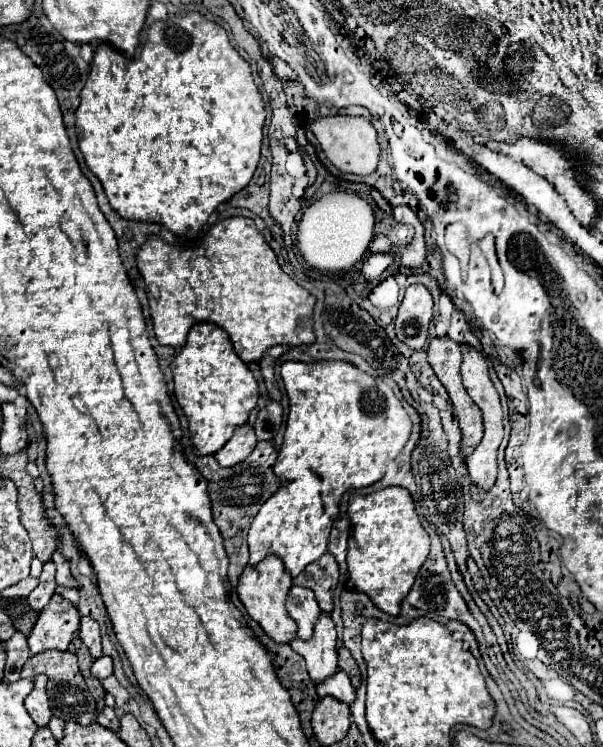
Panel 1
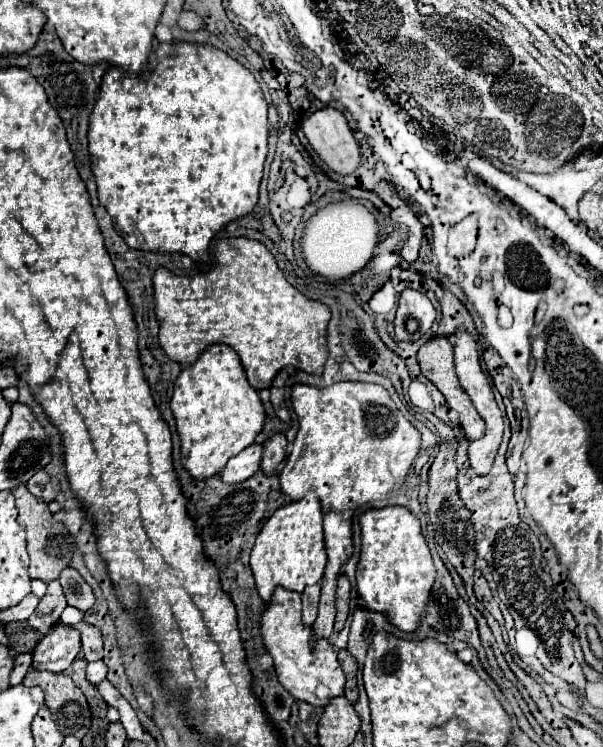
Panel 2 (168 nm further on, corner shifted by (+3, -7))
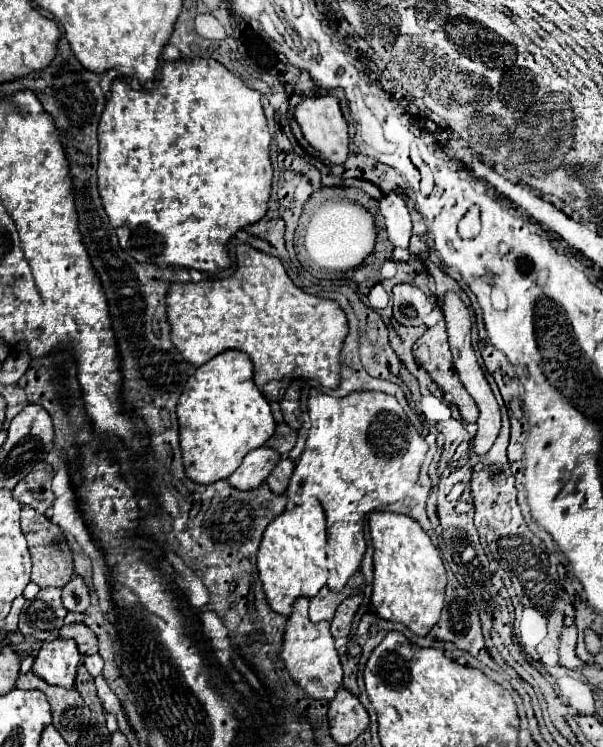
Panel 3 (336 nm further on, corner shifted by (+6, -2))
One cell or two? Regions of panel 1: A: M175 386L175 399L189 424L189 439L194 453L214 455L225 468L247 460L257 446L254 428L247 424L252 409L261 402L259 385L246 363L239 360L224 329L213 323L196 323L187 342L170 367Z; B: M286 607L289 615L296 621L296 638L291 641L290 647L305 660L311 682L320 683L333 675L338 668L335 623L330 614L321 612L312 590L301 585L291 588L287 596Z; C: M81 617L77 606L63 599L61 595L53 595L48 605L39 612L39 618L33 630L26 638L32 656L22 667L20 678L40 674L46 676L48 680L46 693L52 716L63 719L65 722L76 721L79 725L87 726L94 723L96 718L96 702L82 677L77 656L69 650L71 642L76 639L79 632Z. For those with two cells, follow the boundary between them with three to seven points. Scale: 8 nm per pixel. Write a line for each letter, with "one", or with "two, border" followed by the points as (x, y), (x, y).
A: two, border (246, 424), (239, 426), (226, 443), (214, 454)
B: two, border (321, 612), (314, 623), (312, 634), (305, 639), (296, 638)
C: two, border (68, 650), (60, 651), (50, 648), (32, 655)

